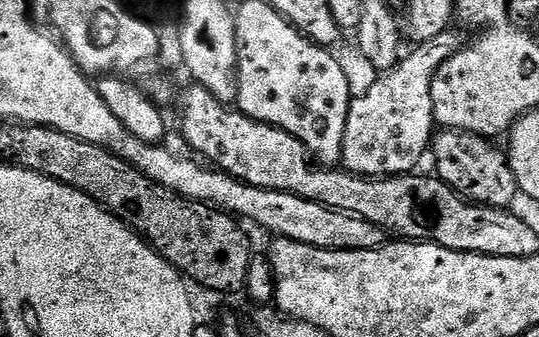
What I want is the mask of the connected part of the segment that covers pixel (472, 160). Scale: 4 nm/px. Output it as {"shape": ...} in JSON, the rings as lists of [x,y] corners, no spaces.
{"shape":[[[453,130],[439,131],[437,135],[433,137],[432,140],[432,156],[434,154],[434,164],[436,167],[438,167],[438,169],[436,169],[436,175],[438,179],[444,181],[444,183],[446,183],[446,185],[448,185],[448,187],[450,187],[450,189],[453,192],[457,192],[458,195],[461,196],[463,200],[469,200],[471,204],[481,204],[483,208],[509,209],[511,205],[513,205],[510,203],[512,203],[513,200],[516,198],[519,199],[520,191],[518,189],[518,182],[516,180],[516,174],[514,173],[514,171],[512,171],[512,169],[510,169],[510,162],[507,153],[503,151],[503,149],[501,152],[501,150],[498,149],[497,146],[494,144],[497,143],[491,142],[485,136],[477,136],[476,134],[472,134],[471,132],[456,132]]]}

